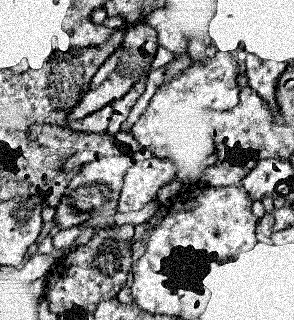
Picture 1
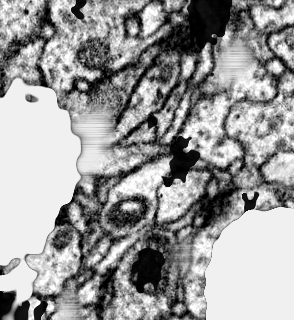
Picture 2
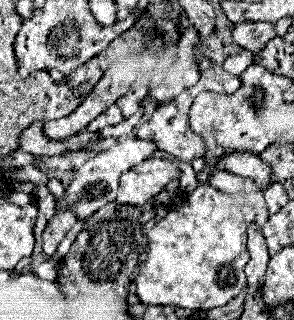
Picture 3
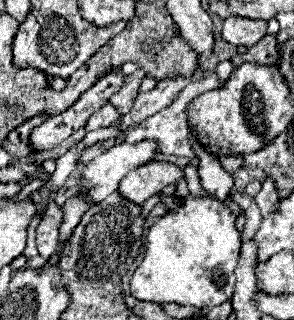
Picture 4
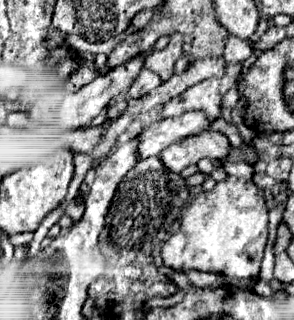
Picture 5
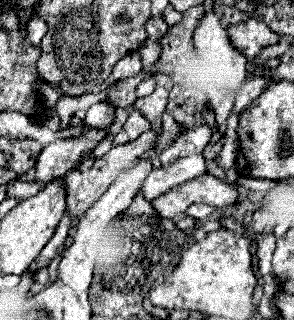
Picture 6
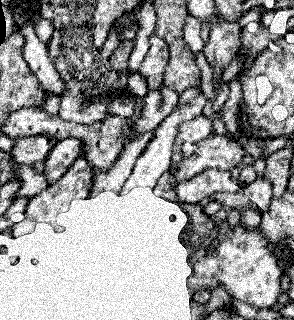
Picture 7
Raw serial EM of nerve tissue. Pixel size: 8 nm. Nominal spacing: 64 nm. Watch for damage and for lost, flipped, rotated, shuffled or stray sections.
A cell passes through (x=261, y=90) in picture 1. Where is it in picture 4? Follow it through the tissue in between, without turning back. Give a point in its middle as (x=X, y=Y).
(x=240, y=31)

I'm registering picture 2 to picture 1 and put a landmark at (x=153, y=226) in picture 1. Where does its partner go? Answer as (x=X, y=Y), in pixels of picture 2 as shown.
(x=191, y=236)

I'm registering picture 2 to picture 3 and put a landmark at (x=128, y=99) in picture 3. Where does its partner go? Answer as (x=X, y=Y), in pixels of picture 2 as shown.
(x=165, y=109)

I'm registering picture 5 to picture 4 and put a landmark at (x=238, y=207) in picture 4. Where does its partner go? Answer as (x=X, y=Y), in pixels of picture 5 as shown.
(x=271, y=182)

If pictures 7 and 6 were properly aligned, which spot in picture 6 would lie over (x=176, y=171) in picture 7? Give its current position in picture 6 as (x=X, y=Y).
(x=158, y=183)

